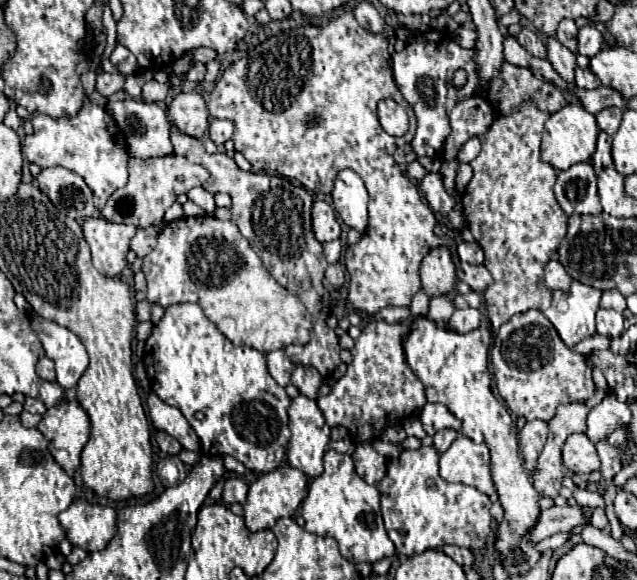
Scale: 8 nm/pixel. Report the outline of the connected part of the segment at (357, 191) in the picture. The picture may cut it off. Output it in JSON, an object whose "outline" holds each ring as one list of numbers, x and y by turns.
{"outline":[[342,170,336,176,332,204,350,228,364,234,368,226,368,192,362,178,354,170]]}

